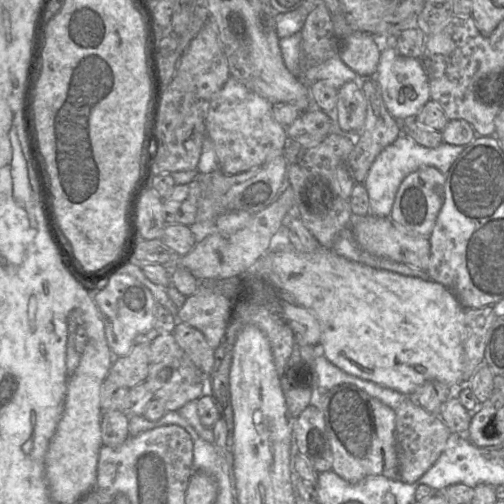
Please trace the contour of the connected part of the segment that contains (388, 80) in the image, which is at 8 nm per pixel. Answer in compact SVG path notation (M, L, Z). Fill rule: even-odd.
M394 46L382 48L374 78L380 86L386 108L400 122L415 118L431 98L428 76L420 59L405 57Z

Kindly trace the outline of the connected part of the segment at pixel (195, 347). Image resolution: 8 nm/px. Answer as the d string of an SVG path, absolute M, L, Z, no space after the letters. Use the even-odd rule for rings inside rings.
M177 322L173 334L178 345L199 369L203 378L211 377L214 373L215 350L203 333L186 323Z

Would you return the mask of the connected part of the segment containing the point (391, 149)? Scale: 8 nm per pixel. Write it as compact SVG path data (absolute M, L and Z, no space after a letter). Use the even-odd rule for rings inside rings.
M401 134L376 157L363 182L368 191L370 213L379 217L390 217L396 193L407 175L421 167L433 166L447 176L451 166L465 147L442 142L436 148L428 148L417 144L413 138Z

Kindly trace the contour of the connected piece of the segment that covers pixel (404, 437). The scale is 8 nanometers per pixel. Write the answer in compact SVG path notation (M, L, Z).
M410 396L395 409L395 415L396 449L399 464L398 478L408 484L415 483L439 458L452 432L439 415L427 412Z

